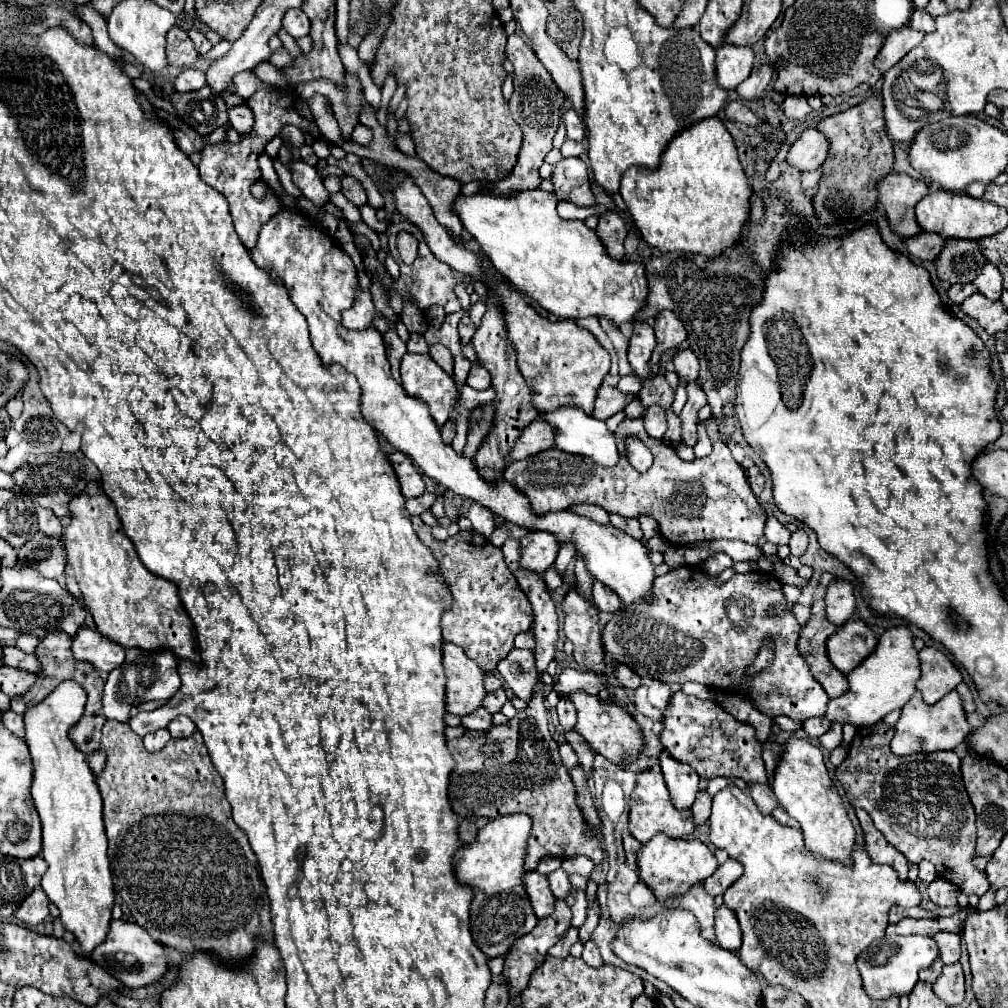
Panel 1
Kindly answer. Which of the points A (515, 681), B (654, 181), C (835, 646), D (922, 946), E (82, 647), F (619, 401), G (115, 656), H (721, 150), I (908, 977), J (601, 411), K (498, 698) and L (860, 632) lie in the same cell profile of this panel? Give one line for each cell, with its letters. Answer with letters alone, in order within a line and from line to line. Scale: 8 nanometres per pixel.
A
B H
C L
D I
E G
F J
K

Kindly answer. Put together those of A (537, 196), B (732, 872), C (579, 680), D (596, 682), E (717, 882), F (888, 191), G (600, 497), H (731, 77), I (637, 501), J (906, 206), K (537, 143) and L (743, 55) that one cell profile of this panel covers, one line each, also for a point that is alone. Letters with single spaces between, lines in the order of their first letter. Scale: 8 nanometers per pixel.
A
B E
C D
F J
G I
H L
K

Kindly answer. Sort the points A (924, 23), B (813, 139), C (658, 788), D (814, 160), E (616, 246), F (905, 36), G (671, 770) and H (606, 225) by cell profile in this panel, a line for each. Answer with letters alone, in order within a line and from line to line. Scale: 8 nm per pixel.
A
B D
C
E H
F
G

